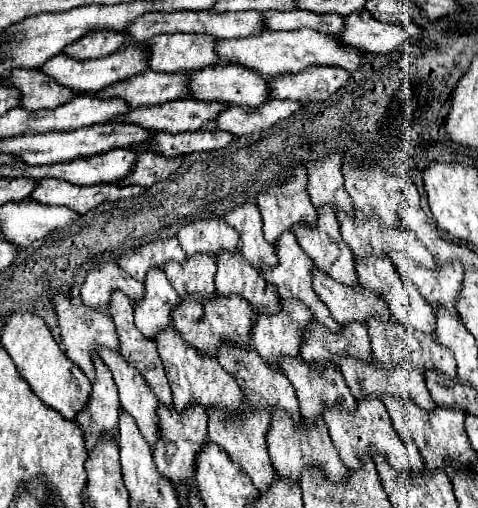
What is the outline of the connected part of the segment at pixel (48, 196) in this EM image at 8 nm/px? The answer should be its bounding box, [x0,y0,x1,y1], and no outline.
[30,179,144,215]

